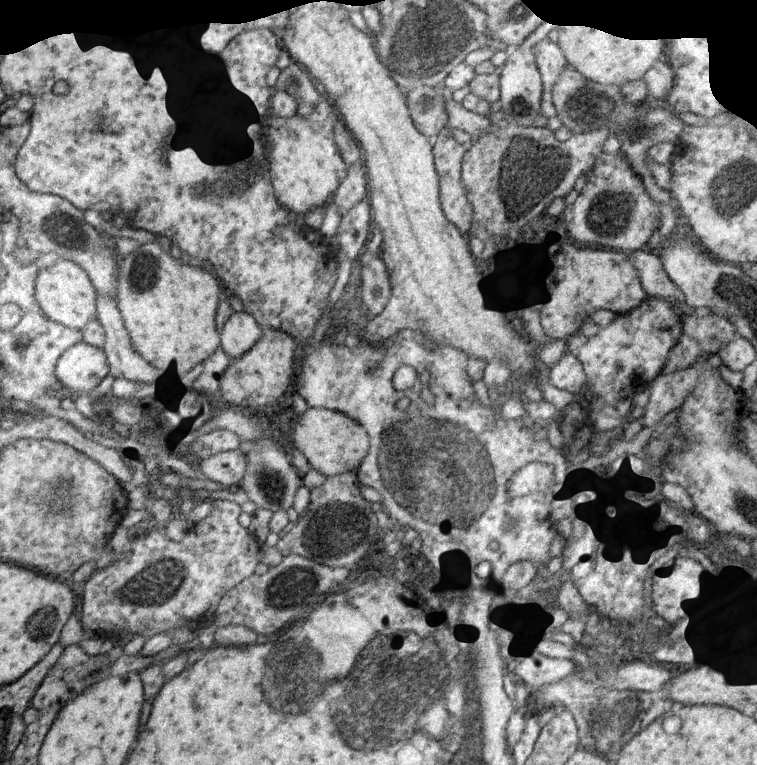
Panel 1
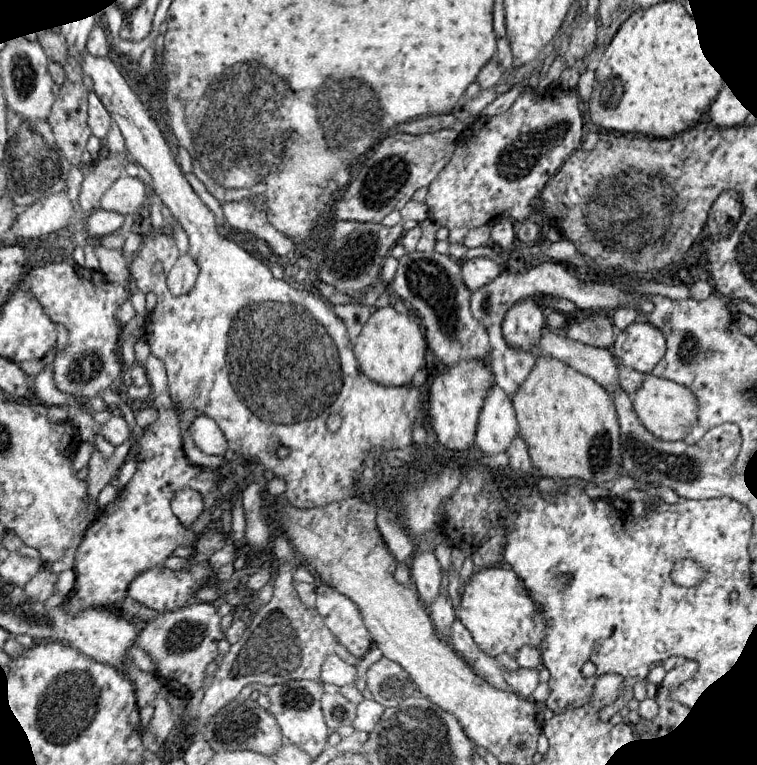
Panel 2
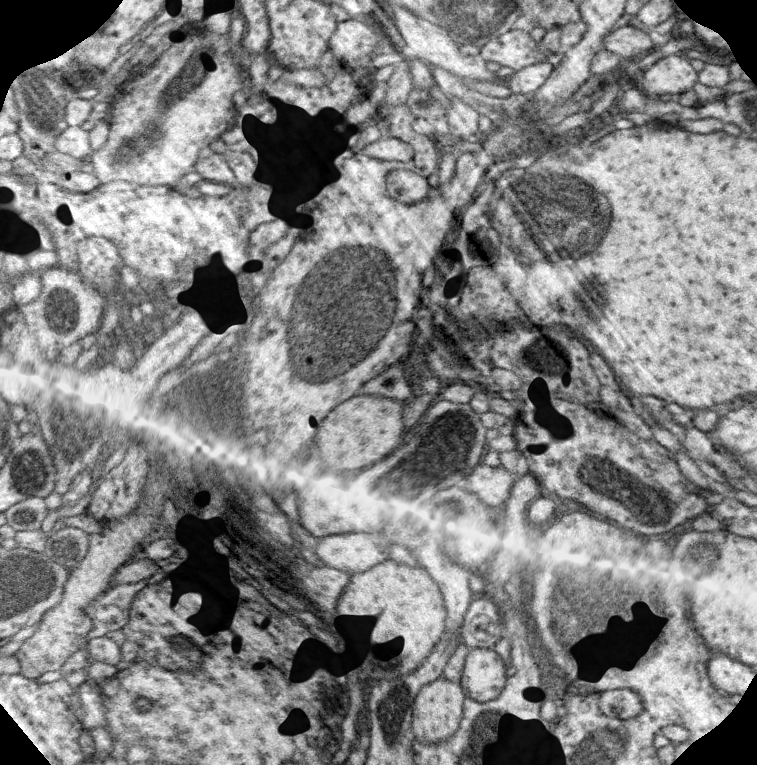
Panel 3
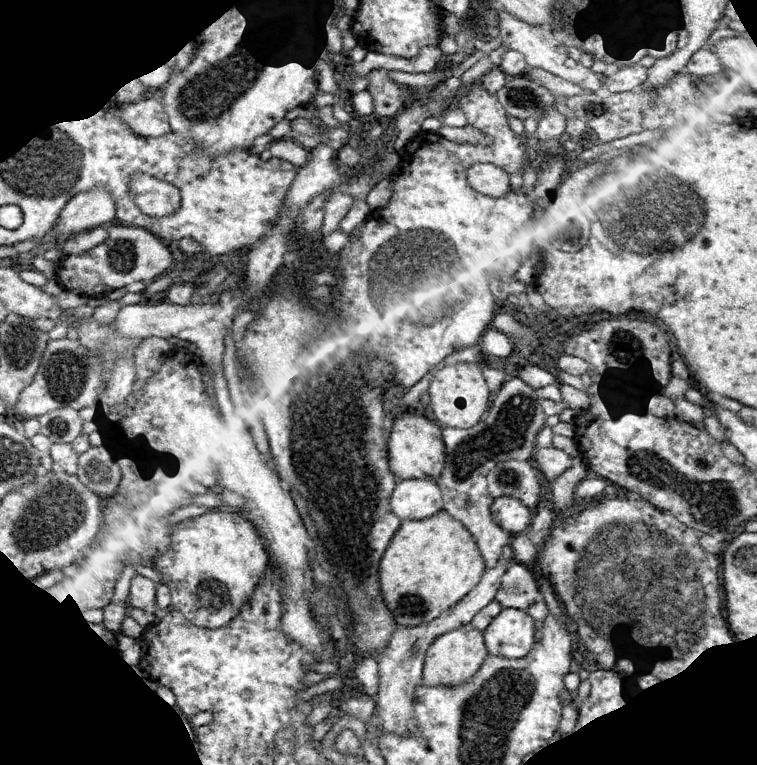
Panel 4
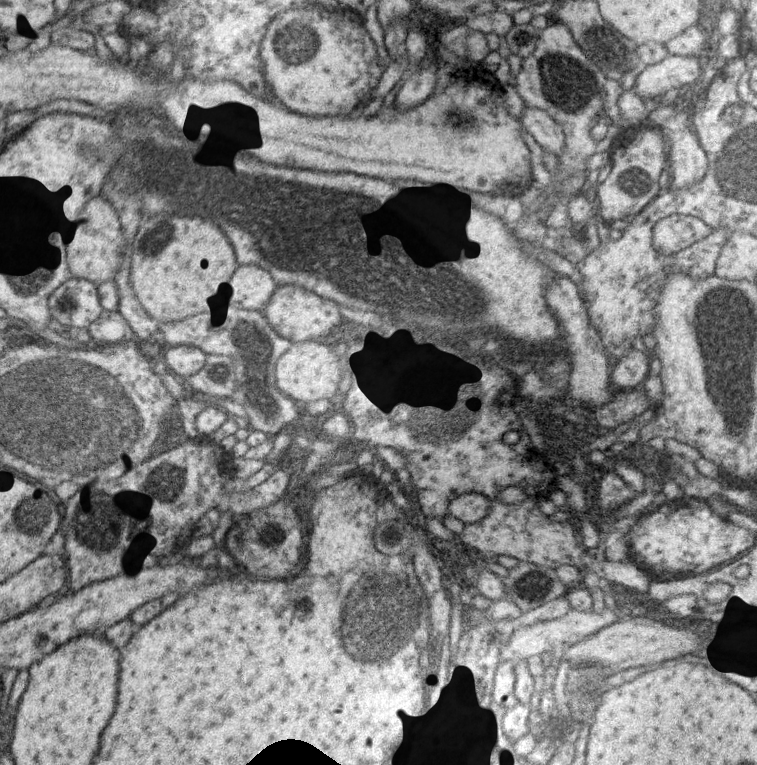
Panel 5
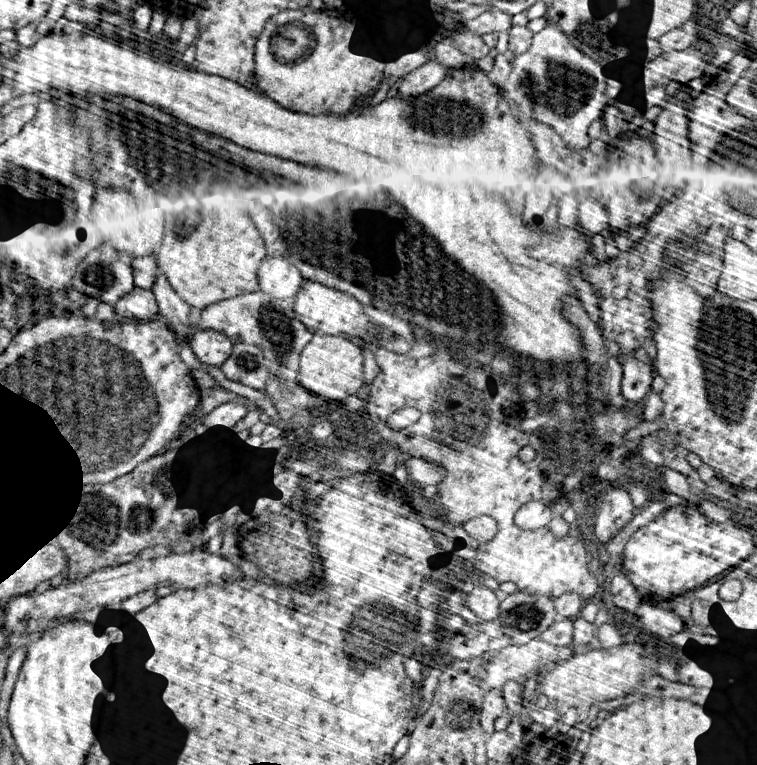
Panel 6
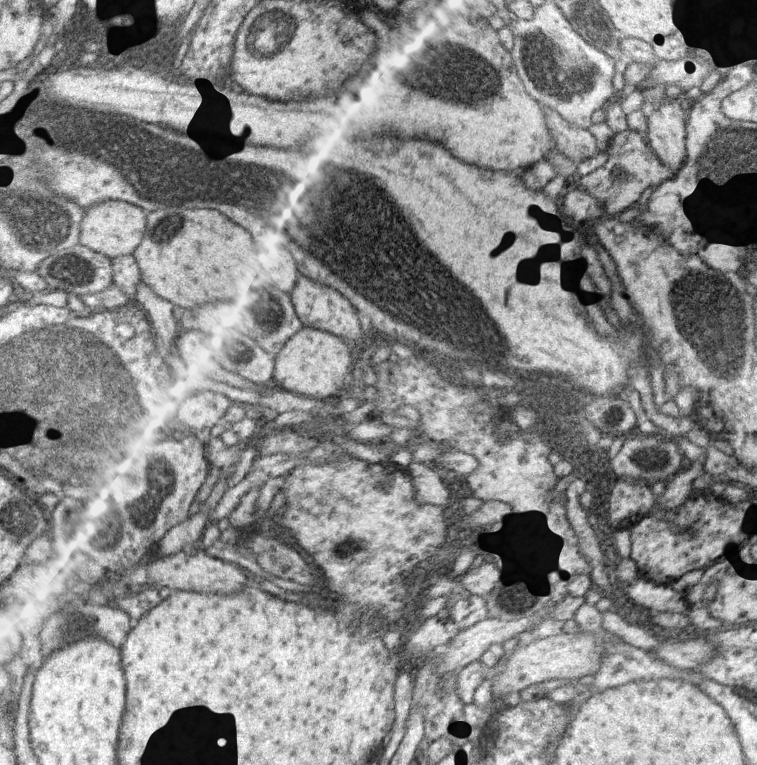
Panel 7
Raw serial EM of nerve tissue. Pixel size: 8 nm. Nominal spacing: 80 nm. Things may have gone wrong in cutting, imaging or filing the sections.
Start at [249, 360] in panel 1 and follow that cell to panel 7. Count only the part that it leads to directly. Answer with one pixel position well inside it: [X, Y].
[317, 306]

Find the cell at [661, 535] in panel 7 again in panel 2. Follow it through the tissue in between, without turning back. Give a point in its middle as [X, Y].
[22, 330]

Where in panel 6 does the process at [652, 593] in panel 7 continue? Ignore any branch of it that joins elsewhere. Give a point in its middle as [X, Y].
[668, 624]

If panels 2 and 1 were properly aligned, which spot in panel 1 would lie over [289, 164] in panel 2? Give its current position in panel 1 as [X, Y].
[361, 640]

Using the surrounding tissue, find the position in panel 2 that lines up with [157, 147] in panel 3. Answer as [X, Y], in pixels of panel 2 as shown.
[60, 505]

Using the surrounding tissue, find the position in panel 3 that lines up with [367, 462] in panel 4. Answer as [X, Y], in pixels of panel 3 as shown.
[284, 523]

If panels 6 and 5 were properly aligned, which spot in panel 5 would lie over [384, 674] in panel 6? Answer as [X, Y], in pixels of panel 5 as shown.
[393, 660]

